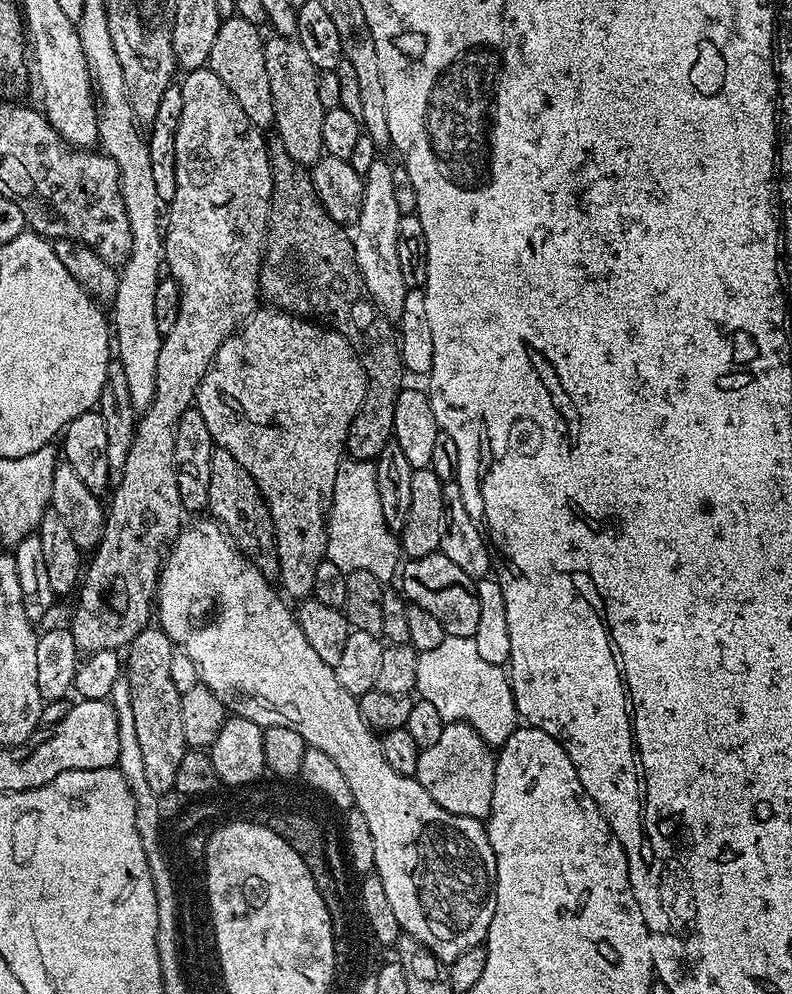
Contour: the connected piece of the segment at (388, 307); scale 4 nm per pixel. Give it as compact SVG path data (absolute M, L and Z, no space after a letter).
M377 158L374 166L364 175L362 214L356 219L352 245L356 265L364 280L364 288L381 316L396 322L402 314L402 302L406 302L409 287L402 278L402 266L398 262L398 222L400 211L394 198L393 165L384 158Z

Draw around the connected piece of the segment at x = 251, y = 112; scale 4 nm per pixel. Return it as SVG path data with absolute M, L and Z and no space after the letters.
M235 14L221 19L214 46L210 46L207 67L218 74L222 82L226 82L226 90L234 94L234 102L242 106L246 118L250 118L253 126L268 130L274 125L274 98L270 94L270 77L266 75L265 37L260 36L260 31L257 25Z

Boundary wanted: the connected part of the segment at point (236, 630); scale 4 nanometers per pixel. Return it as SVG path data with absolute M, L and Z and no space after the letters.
M205 518L205 520L198 521L197 524L190 525L189 528L187 525L180 535L171 541L170 547L167 549L162 561L160 579L156 582L154 597L154 608L158 613L158 626L172 639L173 645L177 649L182 650L185 656L192 659L200 675L200 683L206 685L224 703L224 707L229 713L242 718L250 718L250 722L254 722L263 729L286 726L298 730L298 734L302 734L307 747L322 750L326 754L330 754L330 758L334 758L334 763L338 766L338 770L342 770L342 775L350 786L354 807L366 817L366 822L370 825L370 835L374 837L374 862L376 863L374 874L382 882L382 887L386 889L386 899L394 909L394 918L398 918L401 933L422 942L438 959L451 962L454 958L458 958L458 954L466 954L466 950L487 941L490 922L494 918L496 863L485 825L469 816L459 816L442 810L442 806L438 806L438 802L434 802L434 798L430 798L430 794L426 794L426 790L416 781L415 776L398 774L398 770L394 770L394 766L390 766L390 762L386 762L377 733L373 732L362 718L357 697L351 696L342 687L342 682L338 682L335 667L322 662L322 658L318 658L318 654L310 647L310 642L306 642L306 634L302 634L293 609L284 605L285 597L275 587L272 589L268 584L271 584L269 577L262 575L258 566L254 566L251 560L247 560L236 549L236 545L229 540L227 532L215 520Z

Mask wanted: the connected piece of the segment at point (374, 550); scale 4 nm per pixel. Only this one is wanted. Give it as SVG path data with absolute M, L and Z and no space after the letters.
M341 459L334 478L332 495L326 504L328 541L326 559L334 562L344 573L370 570L382 582L397 575L402 564L402 549L397 533L386 526L382 518L382 498L378 498L376 466L371 460Z

